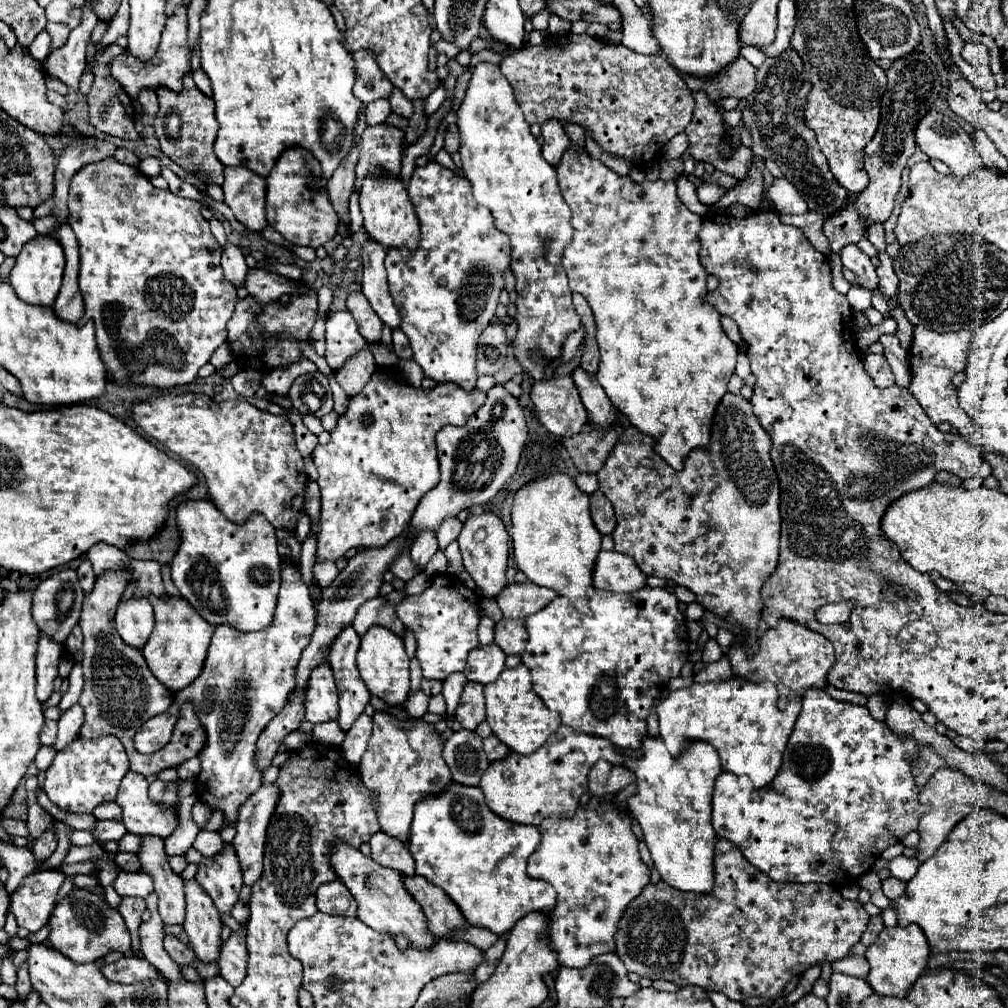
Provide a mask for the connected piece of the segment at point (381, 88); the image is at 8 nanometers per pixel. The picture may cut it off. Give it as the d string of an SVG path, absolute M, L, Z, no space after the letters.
M357 51L353 53L353 61L355 61L355 73L357 73L353 95L357 95L357 99L363 101L365 105L377 99L389 99L393 85L389 83L389 79L385 79L373 55L367 51Z

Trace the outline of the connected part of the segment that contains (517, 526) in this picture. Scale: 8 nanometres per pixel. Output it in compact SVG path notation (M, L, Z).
M555 473L547 479L531 481L517 491L511 519L513 559L517 569L535 585L567 597L573 603L573 619L593 619L587 616L591 613L587 607L587 589L593 587L593 567L601 551L601 533L593 527L589 497L577 489L569 475Z

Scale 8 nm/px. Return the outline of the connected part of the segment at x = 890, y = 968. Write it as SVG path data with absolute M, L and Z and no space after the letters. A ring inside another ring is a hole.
M917 925L909 927L885 927L877 941L869 945L865 959L869 961L869 973L865 981L871 985L871 989L879 995L893 995L893 997L905 997L913 983L919 979L923 969L927 967L929 959L929 943L925 935L919 931Z

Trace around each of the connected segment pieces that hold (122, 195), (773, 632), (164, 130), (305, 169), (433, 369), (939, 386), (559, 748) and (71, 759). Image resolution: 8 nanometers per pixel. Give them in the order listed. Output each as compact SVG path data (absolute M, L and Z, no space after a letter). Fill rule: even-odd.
M107 157L103 161L97 161L93 165L85 165L75 173L71 179L71 189L69 189L69 225L77 237L79 243L79 291L83 295L85 303L85 315L77 323L77 327L83 327L87 321L95 323L95 333L97 333L97 343L101 351L101 359L105 363L107 373L111 379L121 385L121 387L155 387L155 389L173 389L173 387L183 387L189 383L195 383L197 371L209 363L213 351L225 343L227 339L227 321L233 315L235 303L237 303L237 289L223 277L221 269L221 247L217 245L217 239L213 237L209 229L209 221L201 217L201 203L183 199L173 195L169 189L157 189L151 185L151 181L131 165L117 163L113 157Z
M781 619L775 629L769 629L759 639L759 651L755 655L747 655L741 643L733 643L727 653L733 673L739 677L749 679L751 683L775 683L785 685L795 695L803 697L807 689L825 689L827 687L827 673L835 663L833 645L819 633L809 631L789 619Z
M191 75L185 77L185 87L181 93L173 93L165 87L157 89L159 97L159 113L155 117L155 135L159 139L159 149L171 161L181 165L187 173L199 177L201 183L223 185L223 165L213 153L213 143L217 135L217 119L213 99L203 95L193 83Z
M299 147L287 149L267 177L267 221L289 243L317 249L331 241L337 233L337 215L329 203L327 191L311 191L307 181L311 173L319 173L319 163Z
M431 161L425 167L417 167L409 181L409 199L415 207L415 215L421 227L421 241L415 251L387 251L385 269L389 275L389 291L403 317L401 331L407 335L413 359L423 369L423 375L435 383L457 383L465 391L473 391L477 381L475 351L481 331L491 323L499 293L503 289L503 271L511 263L511 245L507 235L493 227L489 209L481 207L473 199L473 191L467 179L457 177L453 171ZM445 277L447 285L439 287L437 279Z
M921 325L915 327L913 343L909 347L909 363L911 363L911 383L909 391L917 397L919 405L927 413L927 417L939 425L947 421L953 425L961 435L975 433L975 423L965 415L957 401L957 387L951 383L955 369L965 369L967 365L967 347L971 343L969 331L957 331L957 333L937 333L931 329L925 329Z
M561 725L545 741L545 747L539 747L533 755L511 753L511 755L507 755L507 759L503 759L503 763L497 761L497 763L489 765L489 769L481 777L479 787L485 793L485 803L489 805L489 809L495 811L501 819L507 819L511 823L521 823L521 825L537 825L545 817L551 817L551 815L567 815L569 817L577 811L579 797L587 791L587 773L597 759L605 759L613 765L623 765L624 763L623 755L619 754L619 751L603 737L575 733L571 727Z
M77 737L63 751L59 751L45 771L45 787L47 797L61 809L75 813L91 813L97 805L105 801L115 801L119 783L129 771L129 759L123 749L123 743L113 737L97 737L97 739L81 739Z

